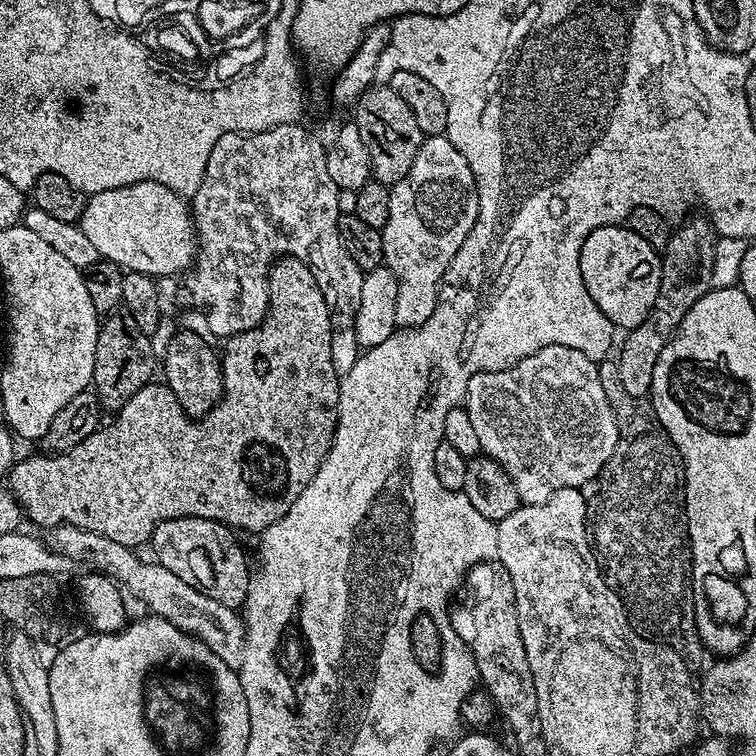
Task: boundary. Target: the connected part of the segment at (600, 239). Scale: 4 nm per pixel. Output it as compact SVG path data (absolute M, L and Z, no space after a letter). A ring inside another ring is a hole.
M607 224L598 230L594 230L582 242L580 251L580 269L582 270L582 282L586 282L586 290L590 290L590 298L602 310L606 318L617 329L631 330L637 328L642 322L646 322L646 314L654 306L654 298L658 298L658 282L660 281L661 253L646 242L646 238L638 238L634 230L620 224Z

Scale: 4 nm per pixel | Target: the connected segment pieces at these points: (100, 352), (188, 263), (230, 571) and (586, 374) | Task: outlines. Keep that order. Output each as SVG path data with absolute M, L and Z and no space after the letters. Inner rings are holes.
M117 310L109 312L103 317L100 333L98 334L98 346L94 354L94 374L91 387L100 397L101 409L118 410L142 386L146 386L158 372L158 358L151 349L149 333L134 322L129 312Z
M153 180L91 193L78 223L82 234L86 234L87 240L97 248L101 258L114 262L129 272L141 272L153 278L172 276L175 272L184 274L193 267L198 254L189 201L164 184Z
M197 516L174 518L162 522L154 530L150 548L156 551L155 563L166 566L170 574L178 574L182 582L204 592L222 606L239 609L248 593L250 560L242 545L236 541L237 533L218 520Z
M546 346L526 358L522 358L511 368L502 368L499 372L479 372L470 378L468 394L466 397L466 409L474 425L475 433L481 442L480 451L483 455L496 460L514 478L514 486L518 486L521 504L541 504L563 488L583 489L587 480L595 481L604 471L604 463L614 454L614 446L618 442L618 426L614 414L610 410L610 402L606 402L606 390L602 390L602 378L598 378L597 361L586 358L586 354L577 348L570 346Z

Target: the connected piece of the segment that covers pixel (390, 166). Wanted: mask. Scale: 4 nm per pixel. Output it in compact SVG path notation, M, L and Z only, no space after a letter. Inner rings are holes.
M387 86L367 88L360 93L354 107L354 122L358 126L358 134L362 134L362 142L366 142L373 177L389 186L397 184L402 178L406 178L406 174L410 174L410 166L414 166L414 154L418 154L420 144L426 138L424 133L418 130L414 113L410 111L410 106L406 106L406 102L402 102L402 98L398 98L398 94L394 94L394 90Z

